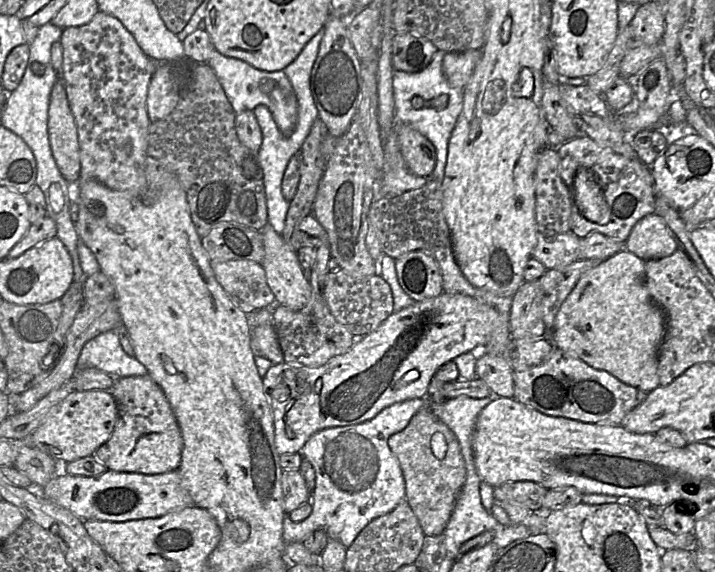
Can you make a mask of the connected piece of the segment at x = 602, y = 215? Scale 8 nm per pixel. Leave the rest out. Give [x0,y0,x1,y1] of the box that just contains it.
[574,168,609,223]

